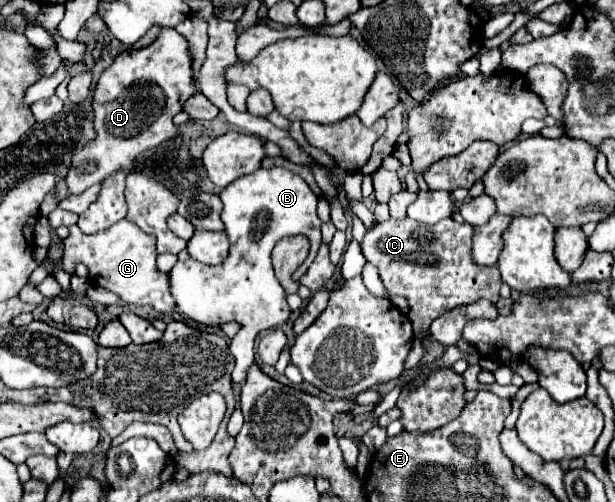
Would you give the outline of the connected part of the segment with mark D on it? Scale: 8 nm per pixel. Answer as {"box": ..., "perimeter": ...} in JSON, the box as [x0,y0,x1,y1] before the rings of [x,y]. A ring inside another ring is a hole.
{"box":[66,28,194,194],"perimeter":[[[162,28],[152,44],[122,52],[98,80],[94,94],[96,138],[72,158],[72,168],[66,176],[70,194],[84,192],[118,168],[130,168],[144,150],[172,140],[176,136],[172,118],[194,92],[188,42],[176,30]]]}

